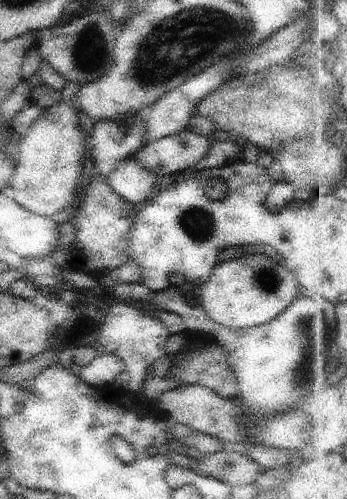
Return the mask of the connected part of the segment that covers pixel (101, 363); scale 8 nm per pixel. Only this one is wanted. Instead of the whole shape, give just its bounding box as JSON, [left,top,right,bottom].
[65,354,125,387]

